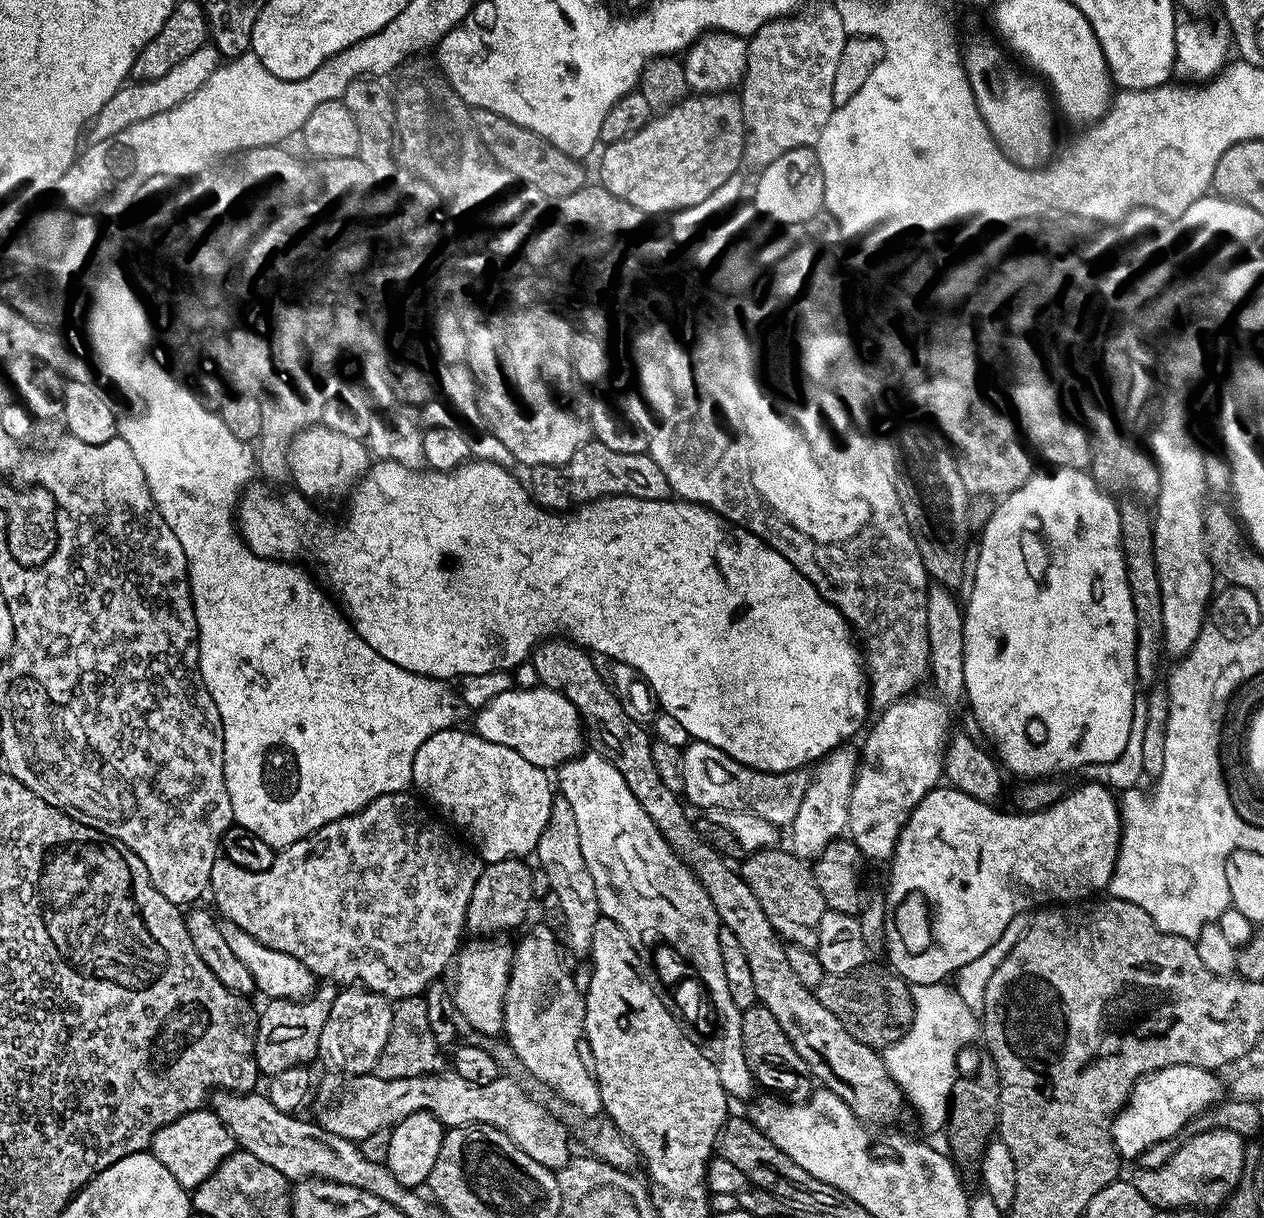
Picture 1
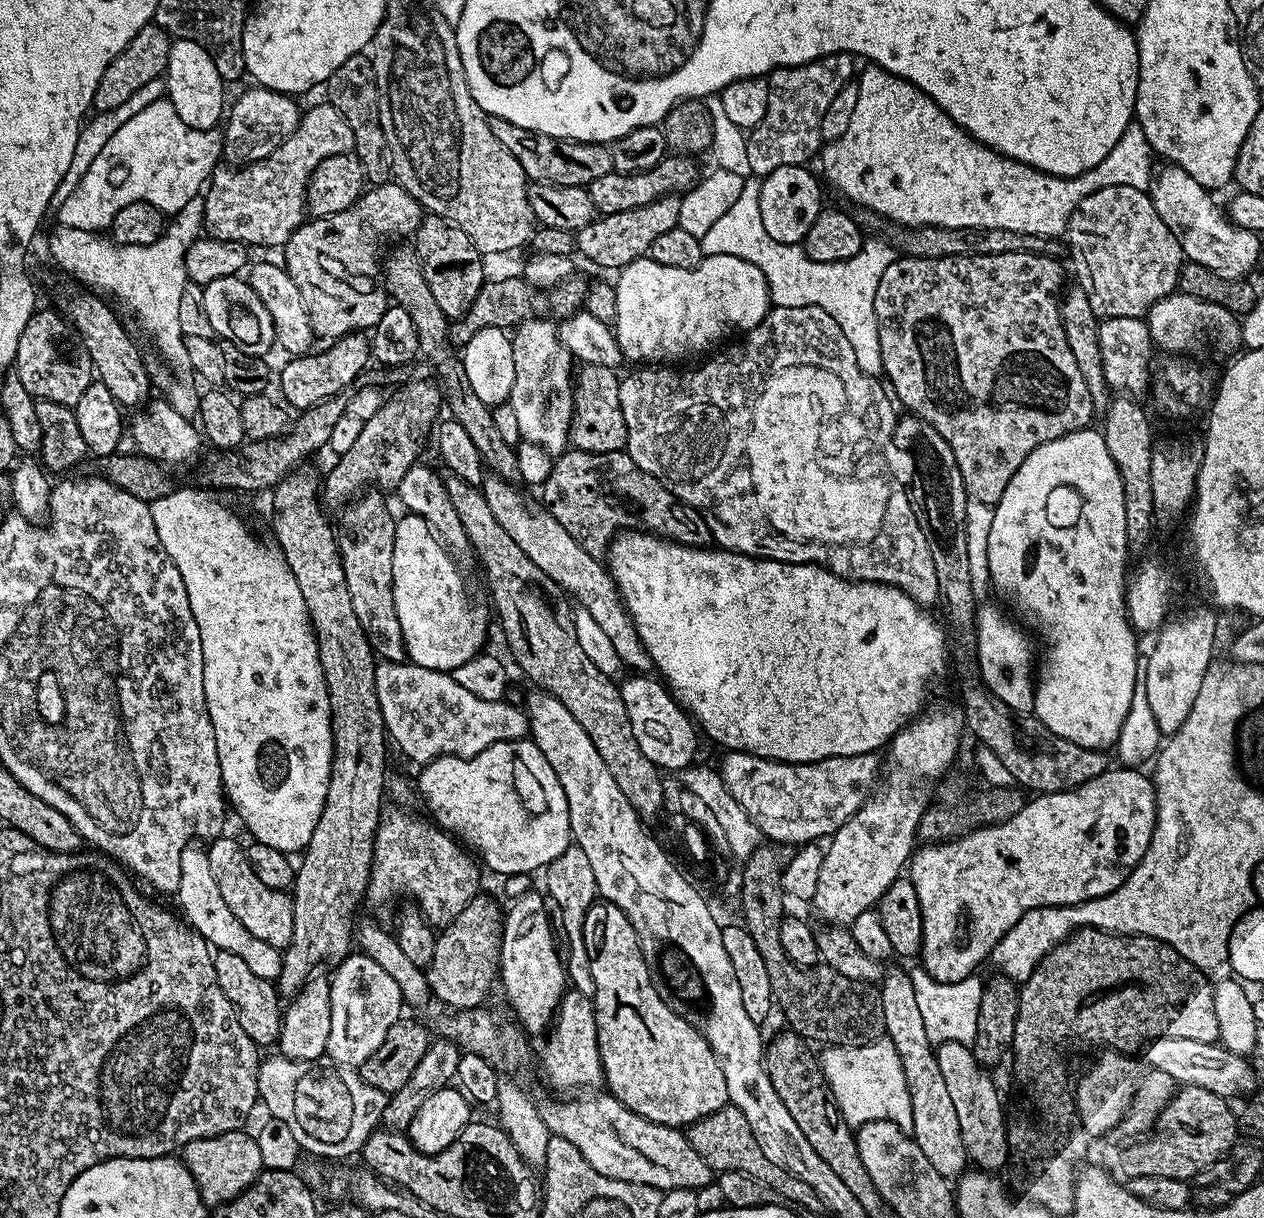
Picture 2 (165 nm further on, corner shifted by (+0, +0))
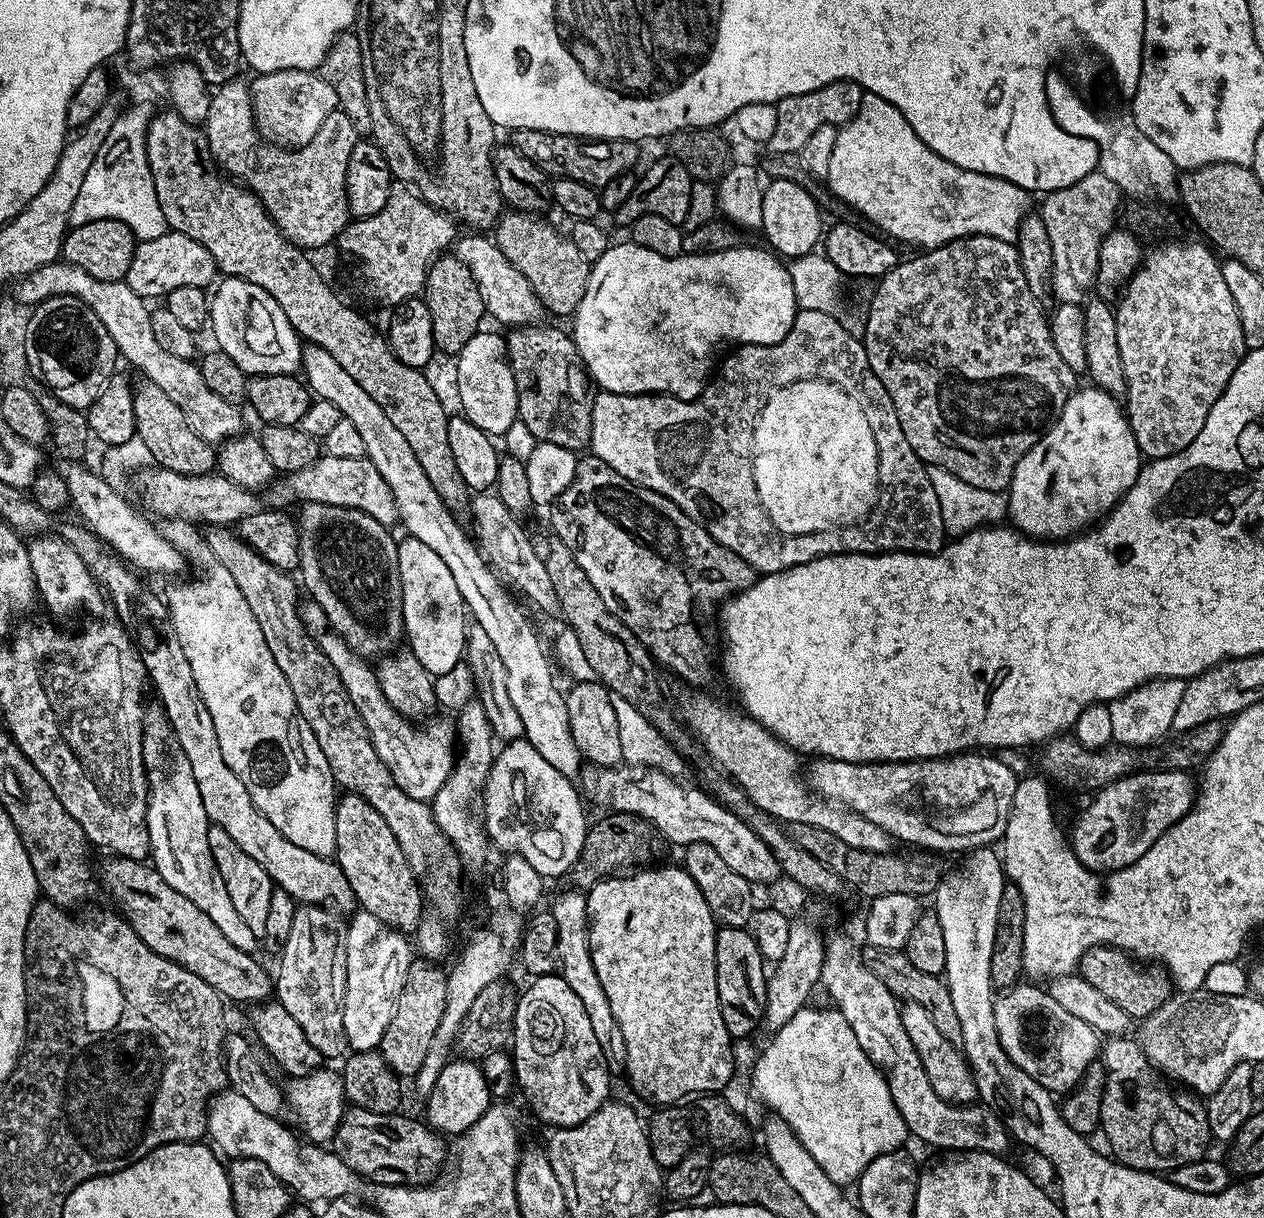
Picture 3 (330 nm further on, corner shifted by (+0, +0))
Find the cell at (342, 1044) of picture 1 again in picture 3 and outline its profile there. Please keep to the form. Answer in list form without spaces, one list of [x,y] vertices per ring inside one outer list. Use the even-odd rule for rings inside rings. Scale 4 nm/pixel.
[[[363,910],[355,911],[347,925],[343,1026],[352,1052],[375,1051],[389,1028],[394,1007],[405,985],[412,961],[412,946],[403,933]]]

